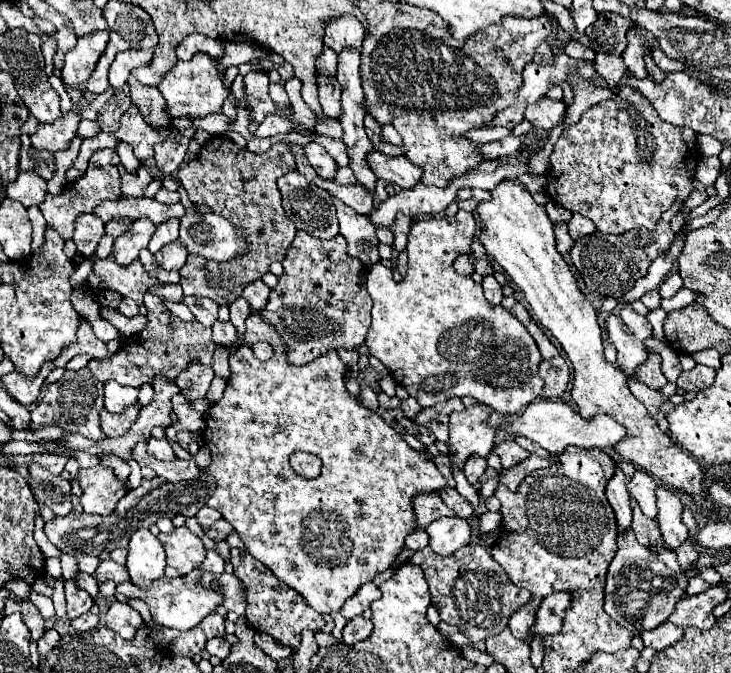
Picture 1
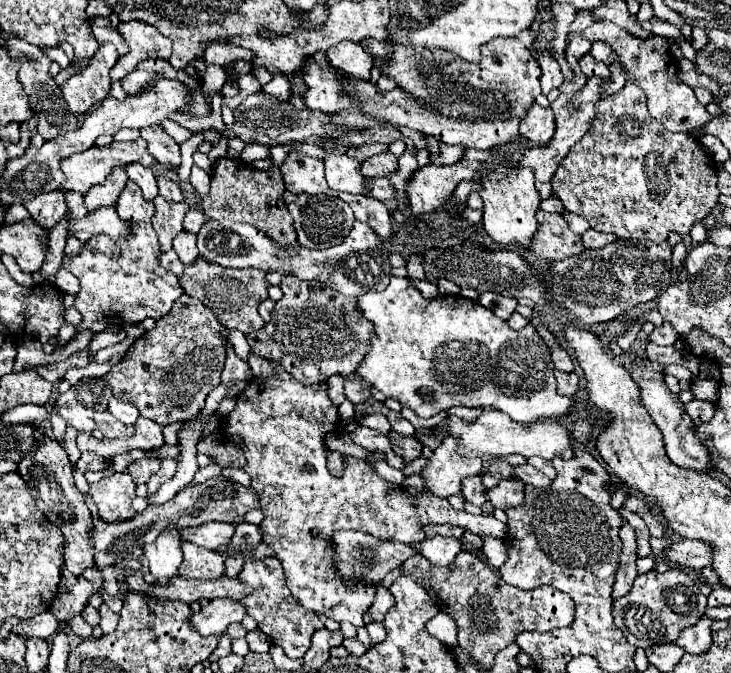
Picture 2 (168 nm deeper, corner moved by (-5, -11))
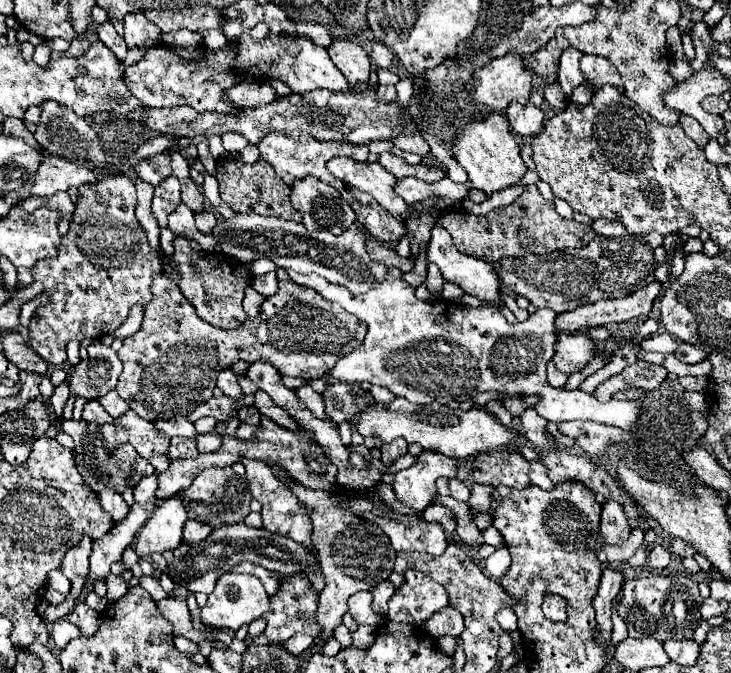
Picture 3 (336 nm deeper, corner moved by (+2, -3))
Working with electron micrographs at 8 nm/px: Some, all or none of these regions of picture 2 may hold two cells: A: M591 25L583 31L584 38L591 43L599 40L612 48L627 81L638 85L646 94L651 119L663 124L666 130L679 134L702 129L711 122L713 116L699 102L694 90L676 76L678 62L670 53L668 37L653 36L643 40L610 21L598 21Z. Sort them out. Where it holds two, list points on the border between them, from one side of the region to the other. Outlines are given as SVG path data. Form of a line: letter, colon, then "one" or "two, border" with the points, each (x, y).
A: one

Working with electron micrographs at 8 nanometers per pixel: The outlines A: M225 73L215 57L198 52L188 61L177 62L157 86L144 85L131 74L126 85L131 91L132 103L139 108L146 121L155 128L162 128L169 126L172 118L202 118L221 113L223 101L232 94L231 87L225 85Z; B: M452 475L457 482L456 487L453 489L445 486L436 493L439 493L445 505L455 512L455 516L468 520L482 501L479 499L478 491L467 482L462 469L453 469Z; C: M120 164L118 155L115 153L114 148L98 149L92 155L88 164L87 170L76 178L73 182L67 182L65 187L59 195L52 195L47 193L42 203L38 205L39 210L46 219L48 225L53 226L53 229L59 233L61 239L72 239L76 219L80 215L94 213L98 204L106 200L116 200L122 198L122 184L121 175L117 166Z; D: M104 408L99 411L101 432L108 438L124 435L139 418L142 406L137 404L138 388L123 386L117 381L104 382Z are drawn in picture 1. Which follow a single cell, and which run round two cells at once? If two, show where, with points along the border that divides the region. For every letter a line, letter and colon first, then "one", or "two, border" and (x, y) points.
A: two, border (156, 86), (164, 99), (165, 110), (172, 117)
B: two, border (456, 488), (465, 499), (474, 509)
C: one
D: two, border (136, 404), (131, 404), (119, 413), (110, 412), (104, 408)

